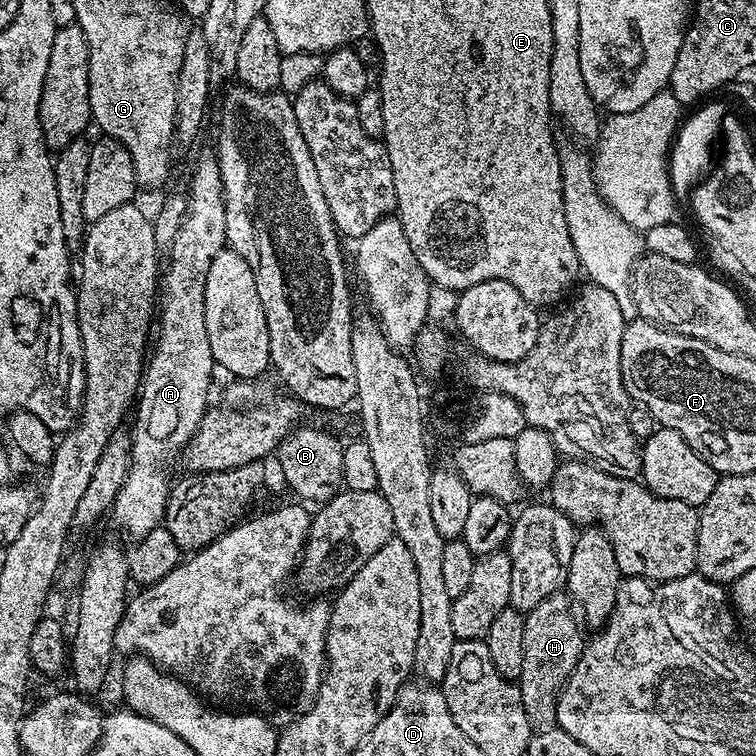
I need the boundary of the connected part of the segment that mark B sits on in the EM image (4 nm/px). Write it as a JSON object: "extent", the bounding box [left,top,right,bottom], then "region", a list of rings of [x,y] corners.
{"extent":[274,426,344,506],"region":[[[297,426],[286,437],[274,453],[274,460],[280,463],[280,472],[293,492],[293,497],[307,502],[312,506],[319,506],[331,500],[341,491],[344,479],[342,478],[342,454],[344,444],[336,436],[328,432],[319,432],[316,428]]]}

